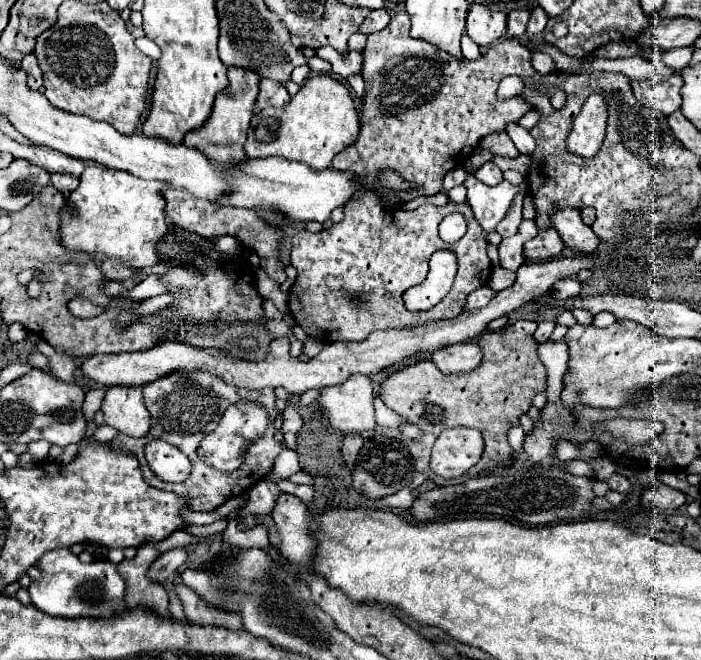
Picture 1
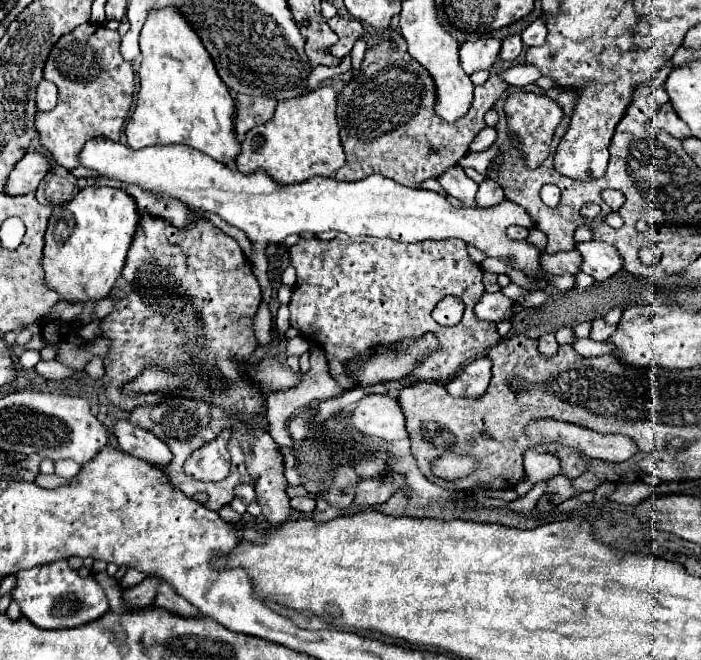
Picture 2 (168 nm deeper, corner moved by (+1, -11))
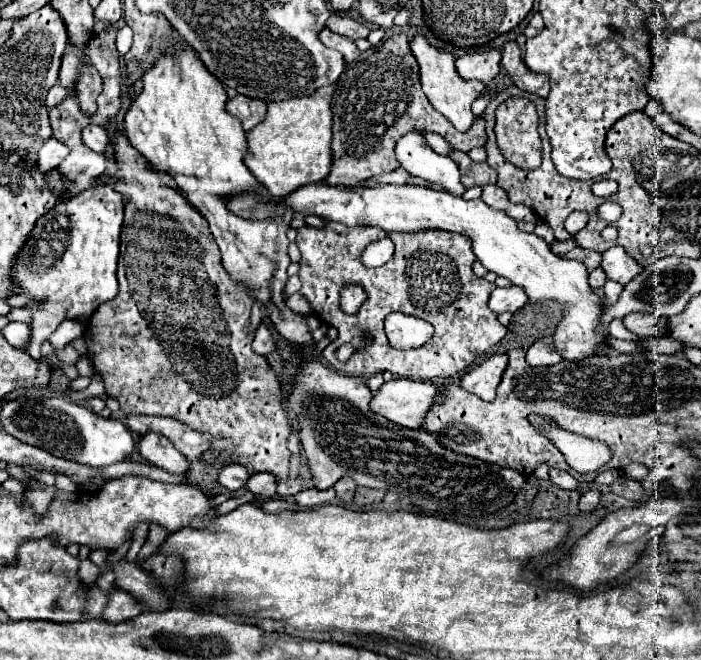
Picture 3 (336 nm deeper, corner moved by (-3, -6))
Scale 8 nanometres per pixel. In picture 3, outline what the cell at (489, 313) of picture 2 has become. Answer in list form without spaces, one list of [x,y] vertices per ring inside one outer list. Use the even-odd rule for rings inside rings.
[[[510,286],[510,288],[496,288],[492,294],[490,294],[490,310],[496,312],[496,314],[502,314],[502,312],[516,312],[518,308],[522,308],[526,304],[526,292],[518,286]]]

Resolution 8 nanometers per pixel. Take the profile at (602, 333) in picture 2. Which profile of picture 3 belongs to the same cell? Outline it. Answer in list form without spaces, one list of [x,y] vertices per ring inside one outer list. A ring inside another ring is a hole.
[[[628,314],[626,318],[622,318],[622,322],[638,338],[644,338],[644,336],[662,338],[666,334],[666,320],[654,314]]]

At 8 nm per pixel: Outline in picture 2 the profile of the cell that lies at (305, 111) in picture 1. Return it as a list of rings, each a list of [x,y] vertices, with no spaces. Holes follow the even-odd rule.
[[[330,87],[314,89],[302,97],[280,101],[272,119],[246,133],[242,141],[242,153],[236,159],[236,169],[244,175],[258,169],[280,185],[294,185],[316,175],[334,177],[346,161],[336,121],[336,93]]]

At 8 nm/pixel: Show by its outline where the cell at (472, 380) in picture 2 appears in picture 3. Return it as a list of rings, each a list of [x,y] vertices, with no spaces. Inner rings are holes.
[[[506,354],[490,356],[482,364],[474,366],[472,370],[468,370],[460,378],[460,386],[466,392],[472,392],[472,394],[476,394],[482,400],[494,400],[496,388],[498,388],[500,378],[502,378],[502,372],[506,368],[506,362],[508,362]]]

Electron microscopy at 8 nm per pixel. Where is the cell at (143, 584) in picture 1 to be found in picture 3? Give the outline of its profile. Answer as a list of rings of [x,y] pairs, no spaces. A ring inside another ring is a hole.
[[[88,558],[86,560],[82,560],[80,562],[80,568],[78,568],[78,576],[86,582],[86,584],[94,584],[96,582],[96,578],[102,574],[102,570],[94,564],[94,562],[90,562]]]

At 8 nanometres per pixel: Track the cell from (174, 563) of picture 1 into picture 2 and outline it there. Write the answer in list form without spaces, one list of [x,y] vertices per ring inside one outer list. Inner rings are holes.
[[[146,577],[142,583],[126,589],[122,593],[122,599],[124,603],[130,607],[130,609],[146,609],[152,605],[152,597],[156,595],[156,589],[162,581],[158,577]]]

